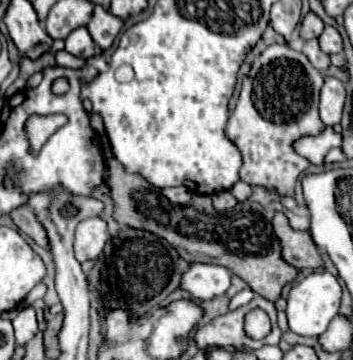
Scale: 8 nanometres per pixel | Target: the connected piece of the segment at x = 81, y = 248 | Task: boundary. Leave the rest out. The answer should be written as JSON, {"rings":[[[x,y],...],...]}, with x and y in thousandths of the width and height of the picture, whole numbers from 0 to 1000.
{"rings":[[[258,603],[229,614],[212,636],[212,675],[207,675],[218,725],[235,731],[252,719],[275,719],[303,669],[309,647],[303,647],[303,619],[292,608]]]}

